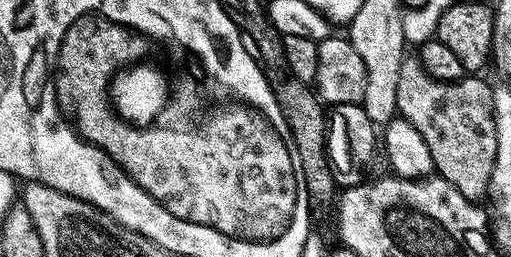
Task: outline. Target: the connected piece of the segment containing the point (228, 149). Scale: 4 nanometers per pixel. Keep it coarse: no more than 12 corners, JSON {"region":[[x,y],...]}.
{"region":[[132,33],[64,38],[60,102],[176,214],[283,239],[296,182],[243,104],[200,130],[112,118]]}

